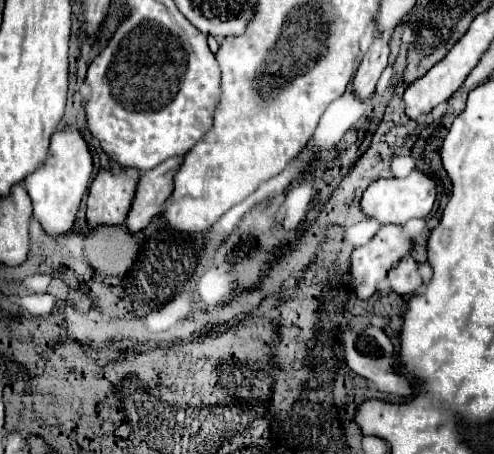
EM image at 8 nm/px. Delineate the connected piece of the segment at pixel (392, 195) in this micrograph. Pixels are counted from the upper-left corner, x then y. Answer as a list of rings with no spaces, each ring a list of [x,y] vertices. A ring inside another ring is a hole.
[[[413,170],[405,178],[387,178],[387,180],[377,180],[373,182],[361,200],[361,208],[367,216],[377,218],[381,224],[405,224],[411,218],[425,218],[437,196],[437,184],[433,178],[423,174],[421,170]]]

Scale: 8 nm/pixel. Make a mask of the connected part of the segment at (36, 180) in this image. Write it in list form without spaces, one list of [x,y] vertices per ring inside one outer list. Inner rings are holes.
[[[67,126],[55,132],[51,138],[47,160],[43,162],[43,166],[39,166],[37,172],[27,176],[23,182],[33,202],[33,214],[49,236],[59,238],[71,230],[81,198],[91,182],[91,172],[93,172],[93,156],[83,138],[83,132],[77,126]]]

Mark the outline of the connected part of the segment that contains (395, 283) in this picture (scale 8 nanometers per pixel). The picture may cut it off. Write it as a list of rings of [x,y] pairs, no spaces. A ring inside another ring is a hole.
[[[411,256],[401,260],[389,272],[389,282],[391,282],[393,292],[397,294],[415,294],[423,286],[423,278],[417,272],[417,262]]]

